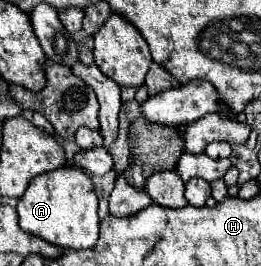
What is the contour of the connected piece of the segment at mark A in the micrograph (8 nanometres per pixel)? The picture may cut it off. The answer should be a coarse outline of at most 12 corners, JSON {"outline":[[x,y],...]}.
{"outline":[[88,174],[32,178],[16,210],[24,232],[58,248],[98,242]]}

